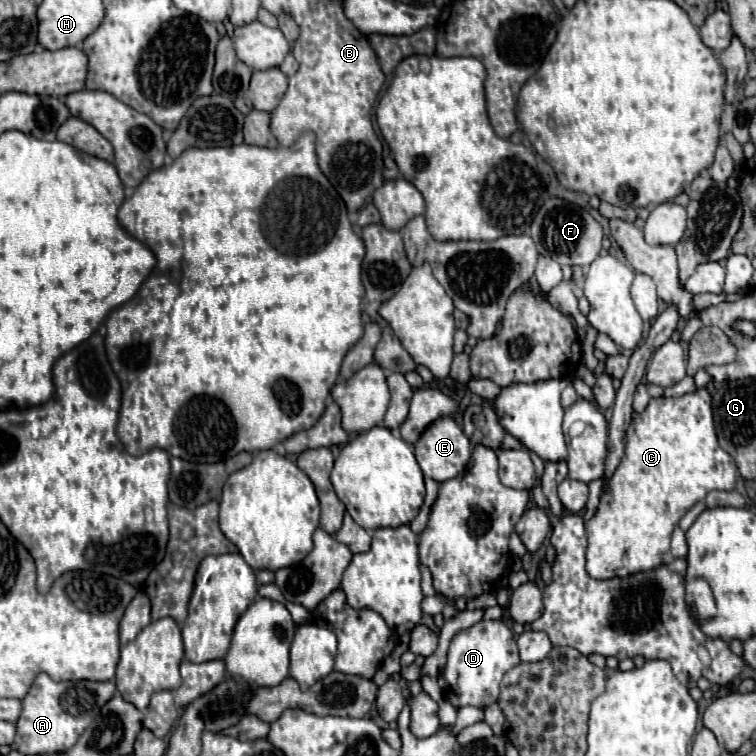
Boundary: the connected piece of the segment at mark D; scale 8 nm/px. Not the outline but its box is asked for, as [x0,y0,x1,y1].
[438,619,520,709]

